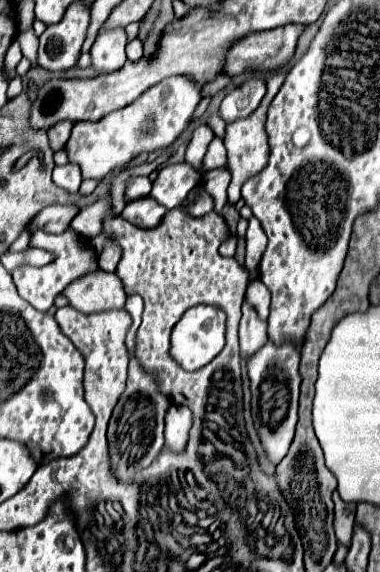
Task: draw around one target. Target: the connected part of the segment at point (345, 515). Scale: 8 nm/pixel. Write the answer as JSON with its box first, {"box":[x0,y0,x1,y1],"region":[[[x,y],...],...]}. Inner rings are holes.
{"box":[333,491,355,547],"region":[[[337,491],[333,493],[333,503],[335,503],[335,535],[337,535],[337,541],[349,547],[351,533],[355,527],[355,503],[345,503]]]}

